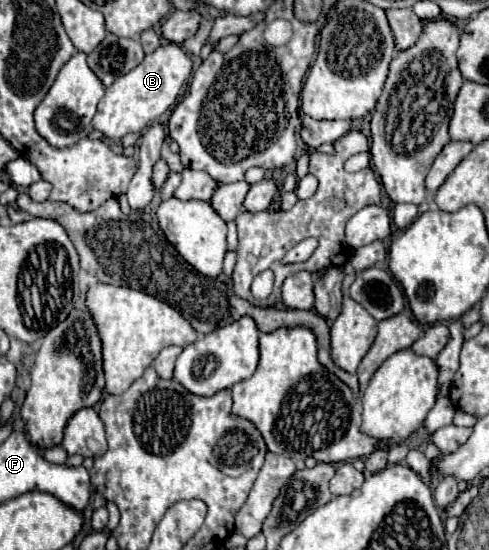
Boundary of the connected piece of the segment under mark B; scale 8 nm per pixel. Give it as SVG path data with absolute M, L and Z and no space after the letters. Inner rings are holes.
M165 43L155 53L145 55L145 59L129 73L117 77L103 101L99 103L97 115L93 117L93 129L101 131L105 139L119 141L127 133L141 133L151 127L179 97L179 91L191 75L191 59L177 43Z

